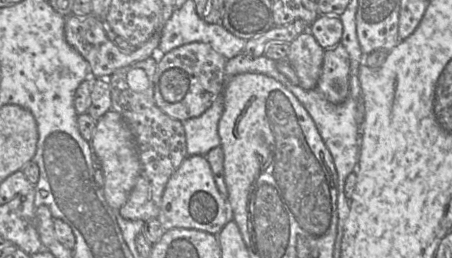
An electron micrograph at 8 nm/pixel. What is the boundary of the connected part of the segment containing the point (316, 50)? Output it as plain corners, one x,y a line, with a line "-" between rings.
309,30
289,43
286,60
295,70
303,89
315,89
322,71
323,54
324,49

